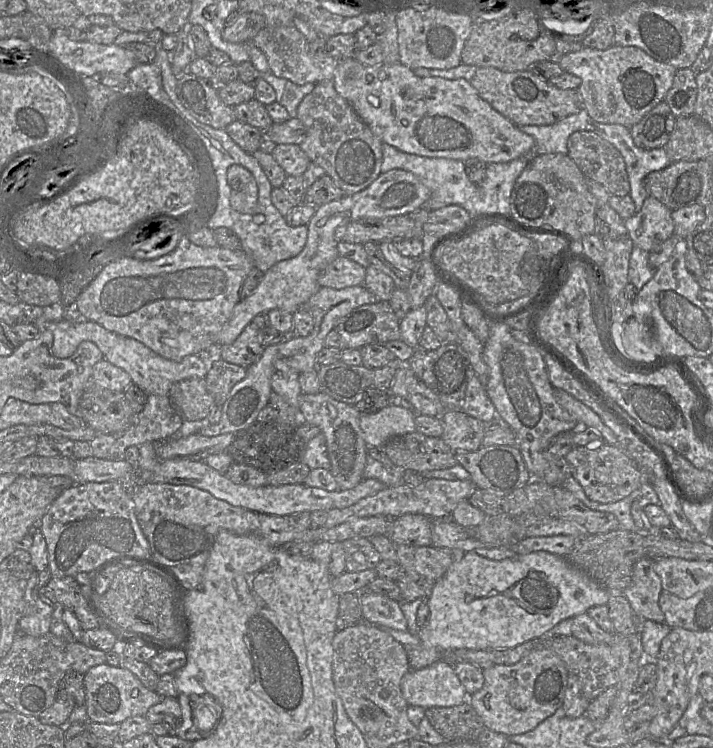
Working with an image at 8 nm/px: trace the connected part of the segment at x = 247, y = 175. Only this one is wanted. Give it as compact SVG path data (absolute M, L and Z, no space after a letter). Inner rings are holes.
M233 164L227 169L226 177L230 187L230 206L239 213L252 213L258 201L258 186L251 172Z

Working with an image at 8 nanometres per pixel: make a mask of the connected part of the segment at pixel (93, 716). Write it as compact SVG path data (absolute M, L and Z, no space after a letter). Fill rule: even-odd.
M106 662L94 666L84 675L85 705L90 722L120 724L134 716L145 716L148 709L162 700L162 696L149 690L129 670L113 667Z

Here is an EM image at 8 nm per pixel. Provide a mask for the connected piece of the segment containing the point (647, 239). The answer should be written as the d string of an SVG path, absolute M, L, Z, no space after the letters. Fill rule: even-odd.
M651 195L638 213L625 220L625 227L634 246L647 252L674 235L675 229L672 211Z

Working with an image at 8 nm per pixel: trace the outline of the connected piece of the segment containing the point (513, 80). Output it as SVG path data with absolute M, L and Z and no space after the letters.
M478 67L469 82L482 99L516 126L552 125L583 109L577 90L559 89L549 79L529 70L504 72L494 67Z

